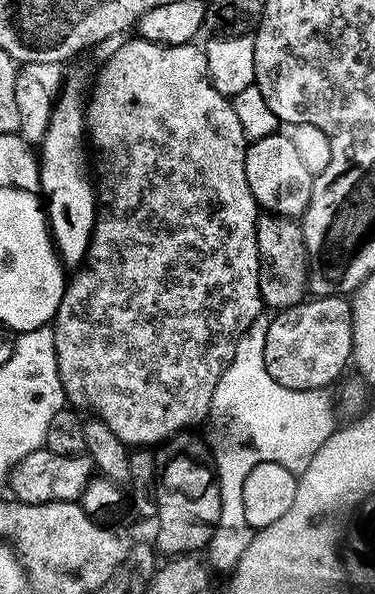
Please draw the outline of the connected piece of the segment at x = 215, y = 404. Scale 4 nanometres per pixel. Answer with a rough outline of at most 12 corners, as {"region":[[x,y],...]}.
{"region":[[259,310],[212,395],[204,452],[219,554],[260,531],[240,506],[254,461],[301,471],[339,422],[338,387],[277,382]]}

